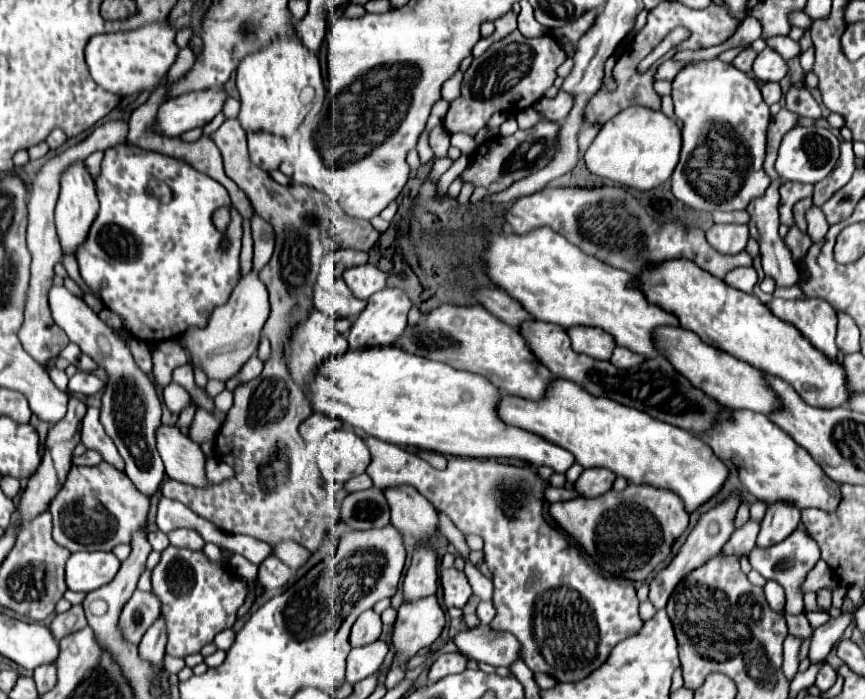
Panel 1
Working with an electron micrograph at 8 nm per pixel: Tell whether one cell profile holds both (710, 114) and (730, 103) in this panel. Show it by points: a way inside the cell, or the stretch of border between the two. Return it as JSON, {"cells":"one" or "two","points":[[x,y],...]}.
{"cells":"one","points":[[719,103]]}

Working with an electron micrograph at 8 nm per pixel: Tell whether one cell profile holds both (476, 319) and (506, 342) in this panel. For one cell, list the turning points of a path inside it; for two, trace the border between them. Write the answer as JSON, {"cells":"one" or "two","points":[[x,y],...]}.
{"cells":"one","points":[[475,321]]}

